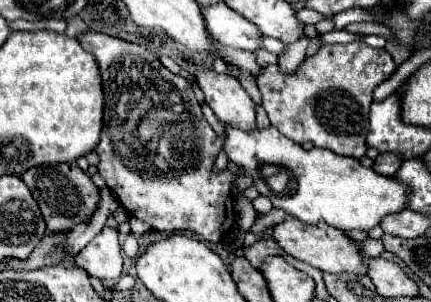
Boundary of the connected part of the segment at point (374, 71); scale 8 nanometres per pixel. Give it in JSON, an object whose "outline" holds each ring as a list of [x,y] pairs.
{"outline":[[[354,41],[346,45],[324,45],[316,55],[304,59],[304,63],[294,73],[282,73],[278,65],[266,65],[256,75],[256,85],[262,93],[262,107],[266,109],[270,123],[294,143],[310,141],[314,147],[330,149],[338,155],[364,157],[366,147],[366,119],[372,105],[374,89],[386,81],[396,71],[396,63],[388,55],[386,49],[374,49],[364,41]]]}

